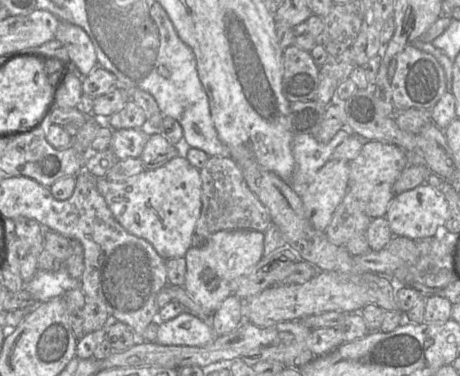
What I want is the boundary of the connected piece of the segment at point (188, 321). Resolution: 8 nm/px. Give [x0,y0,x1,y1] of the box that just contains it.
[155,313,217,346]

